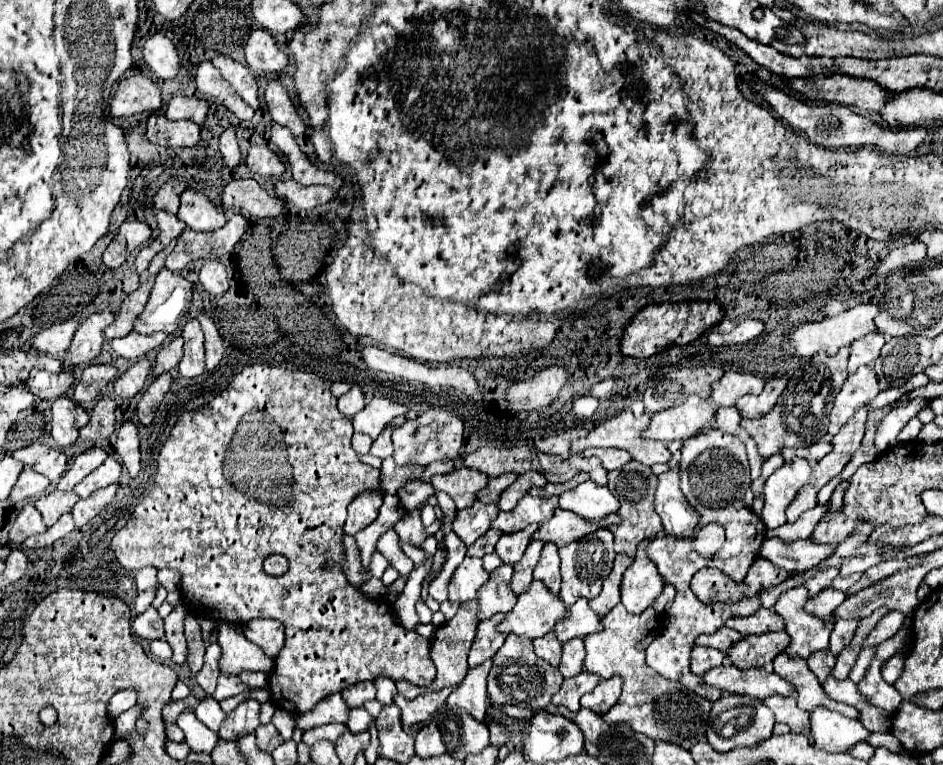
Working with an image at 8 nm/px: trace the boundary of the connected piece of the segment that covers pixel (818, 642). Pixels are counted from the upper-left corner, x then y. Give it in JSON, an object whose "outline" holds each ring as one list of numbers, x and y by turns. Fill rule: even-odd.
{"outline":[[796,587,778,599,774,609,786,621,786,633,792,637,788,655,808,659,816,651,826,651,830,647,832,623,824,623,804,611,804,601,808,599,806,587]]}

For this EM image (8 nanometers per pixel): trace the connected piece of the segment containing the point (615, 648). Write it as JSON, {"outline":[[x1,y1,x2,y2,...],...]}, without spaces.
{"outline":[[618,603,602,619,602,623,604,631,584,637,584,667,588,673,594,673,604,679,613,675,620,675,624,679,618,703,608,713,604,713,602,719,608,725,628,725,632,731,644,733,654,741,668,741,686,749,696,745,704,737,704,733,698,735,698,729,706,725,712,703,686,689,682,683,664,679,644,663,646,647,662,629,660,617,654,613,654,609,648,607,640,615,632,615,622,603]]}

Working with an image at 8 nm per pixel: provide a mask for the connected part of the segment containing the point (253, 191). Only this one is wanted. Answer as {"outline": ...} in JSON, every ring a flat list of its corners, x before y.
{"outline":[[236,179,236,181,230,181,224,187,224,191,222,191,222,207,224,207,224,210,237,211,248,221,249,215,250,217,256,217,256,219,272,219,272,217,278,217,282,213,282,205,284,205,282,199,278,199,276,195,270,195,254,179]]}

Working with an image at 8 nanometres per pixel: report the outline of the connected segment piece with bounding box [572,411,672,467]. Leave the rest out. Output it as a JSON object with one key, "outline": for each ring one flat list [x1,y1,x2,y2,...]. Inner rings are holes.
{"outline":[[622,411,620,415,612,417,610,421,600,423,596,429,592,429,588,433,588,437,576,441,574,447,572,447,572,453,582,453,586,447,618,447,618,449,626,449,632,455,632,459,636,459,636,461,640,461,640,463,644,463,648,467,652,467,656,463,668,463,670,457,672,457,672,453,668,451,668,443,652,441,652,439,642,437,642,431,646,431,646,427,650,425,650,419,652,417,648,413,644,413,642,417,636,419,632,415,632,411]]}

